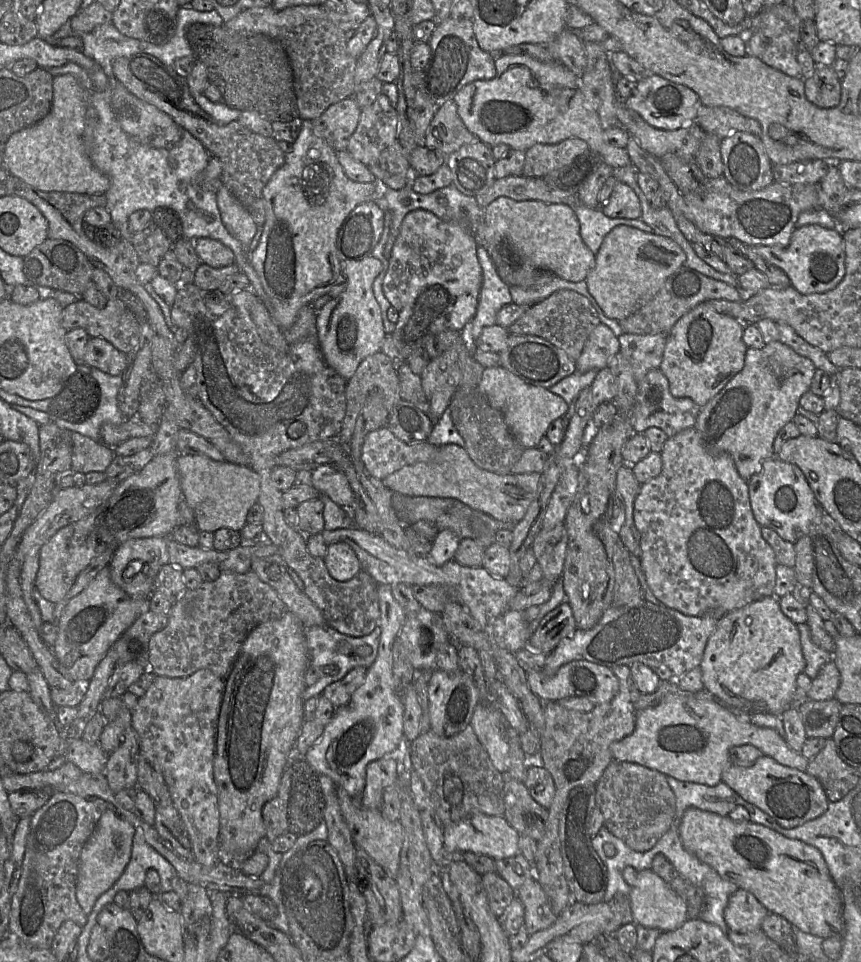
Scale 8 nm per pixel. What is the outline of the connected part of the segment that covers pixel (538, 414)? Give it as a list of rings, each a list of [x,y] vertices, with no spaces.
[[[502,366],[486,367],[479,384],[489,403],[500,410],[517,441],[524,448],[537,448],[550,424],[563,418],[569,408],[565,400],[549,389],[530,385]]]

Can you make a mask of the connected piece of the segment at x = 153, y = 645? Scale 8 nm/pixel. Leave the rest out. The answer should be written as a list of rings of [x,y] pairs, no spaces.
[[[250,570],[243,574],[222,572],[218,579],[203,582],[197,589],[186,591],[172,604],[167,615],[167,626],[154,633],[149,640],[149,670],[157,676],[187,677],[200,669],[209,669],[220,678],[225,678],[236,661],[243,643],[259,624],[276,620],[288,611],[277,592]]]

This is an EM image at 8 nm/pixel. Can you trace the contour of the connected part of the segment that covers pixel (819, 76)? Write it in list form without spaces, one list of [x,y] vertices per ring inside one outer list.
[[[816,66],[812,74],[804,79],[805,95],[807,99],[818,107],[833,108],[841,100],[841,80],[831,66]]]

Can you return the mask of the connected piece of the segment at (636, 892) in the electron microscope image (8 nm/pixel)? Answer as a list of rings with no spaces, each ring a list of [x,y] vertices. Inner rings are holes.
[[[652,869],[638,871],[630,893],[633,923],[662,932],[673,931],[688,920],[685,901]]]

